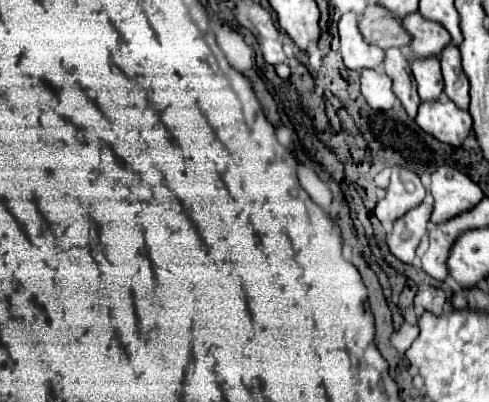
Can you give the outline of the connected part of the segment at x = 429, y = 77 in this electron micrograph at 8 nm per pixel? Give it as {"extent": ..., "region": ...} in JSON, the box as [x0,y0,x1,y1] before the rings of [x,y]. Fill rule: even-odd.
{"extent":[412,58,442,102],"region":[[[422,58],[412,62],[412,74],[418,84],[418,94],[424,102],[432,102],[442,98],[442,74],[438,58]]]}

